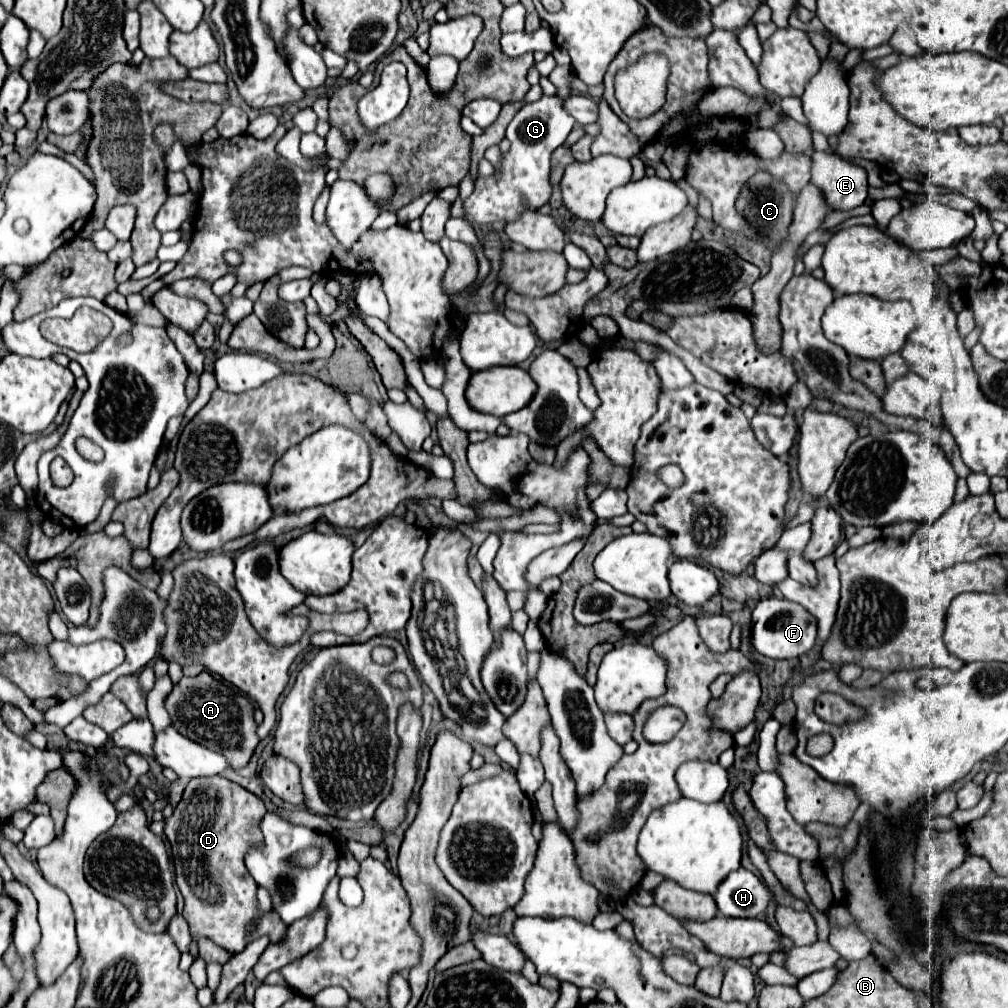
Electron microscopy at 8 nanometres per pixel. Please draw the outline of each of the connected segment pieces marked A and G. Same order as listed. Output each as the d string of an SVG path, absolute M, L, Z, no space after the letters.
M201 672L197 678L185 676L169 694L165 706L177 732L213 752L223 754L233 770L247 766L255 746L259 744L259 736L253 720L253 702L245 694L213 678L209 672Z
M541 96L541 100L525 104L507 126L507 138L511 142L511 150L503 156L501 174L479 178L475 182L473 194L465 200L465 220L469 220L471 224L517 220L519 214L525 212L521 196L527 196L533 208L543 206L551 196L551 184L549 184L551 154L567 140L573 124L575 118L567 114L567 110L563 108L563 98L559 96Z

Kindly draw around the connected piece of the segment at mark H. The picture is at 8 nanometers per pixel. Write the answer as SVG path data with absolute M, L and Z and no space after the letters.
M739 868L721 882L713 898L723 916L759 918L775 900L775 894L751 870Z

